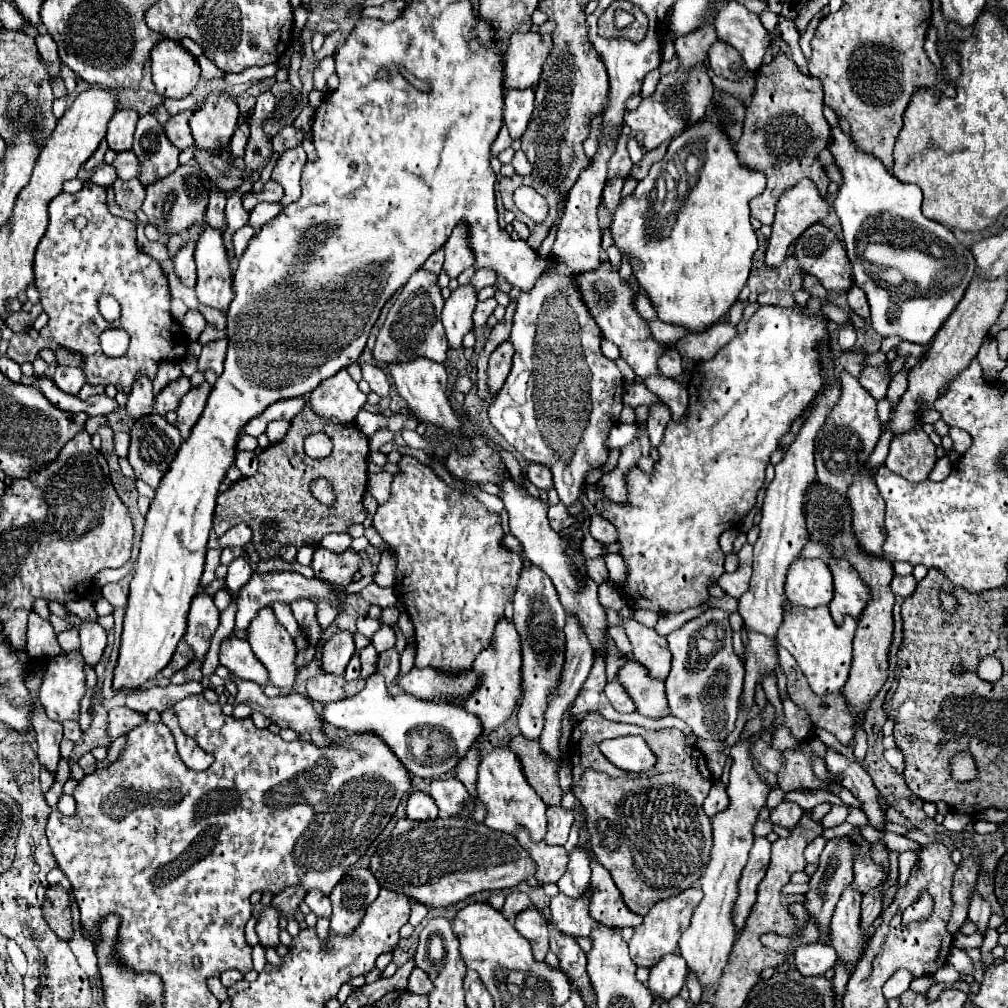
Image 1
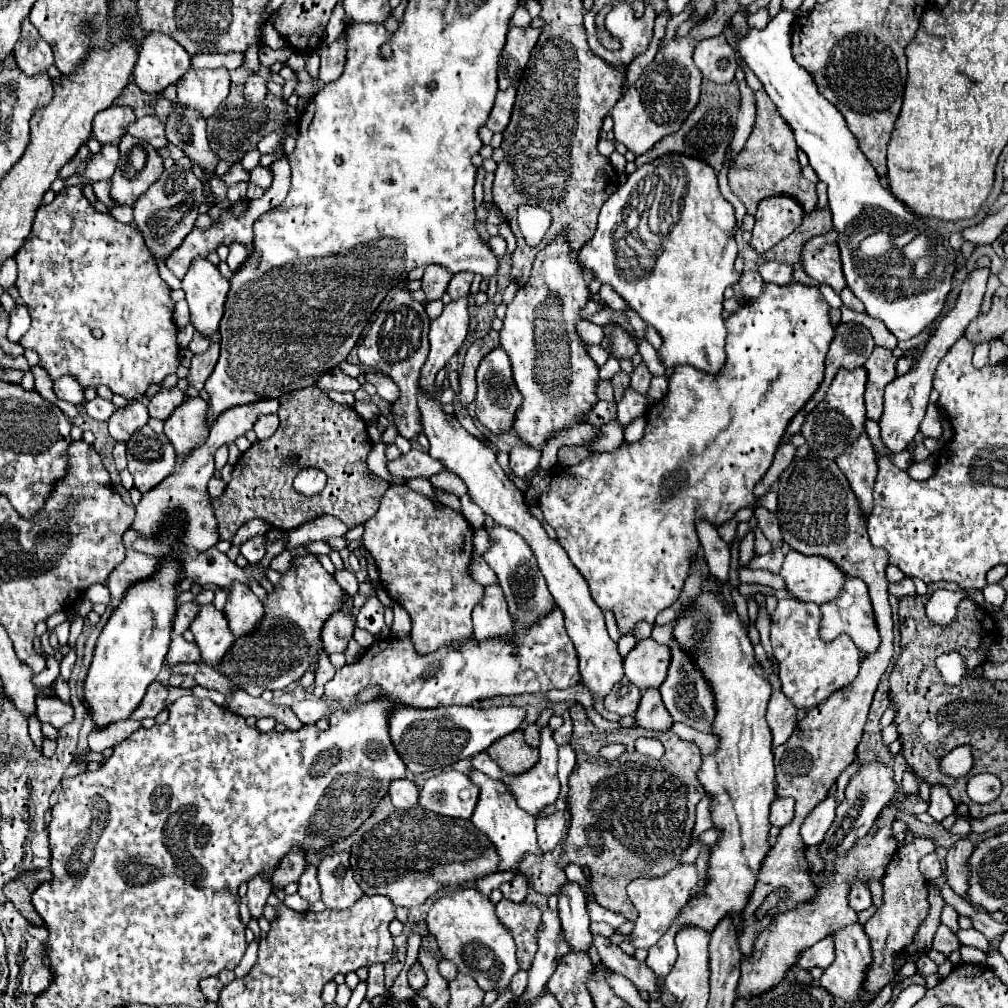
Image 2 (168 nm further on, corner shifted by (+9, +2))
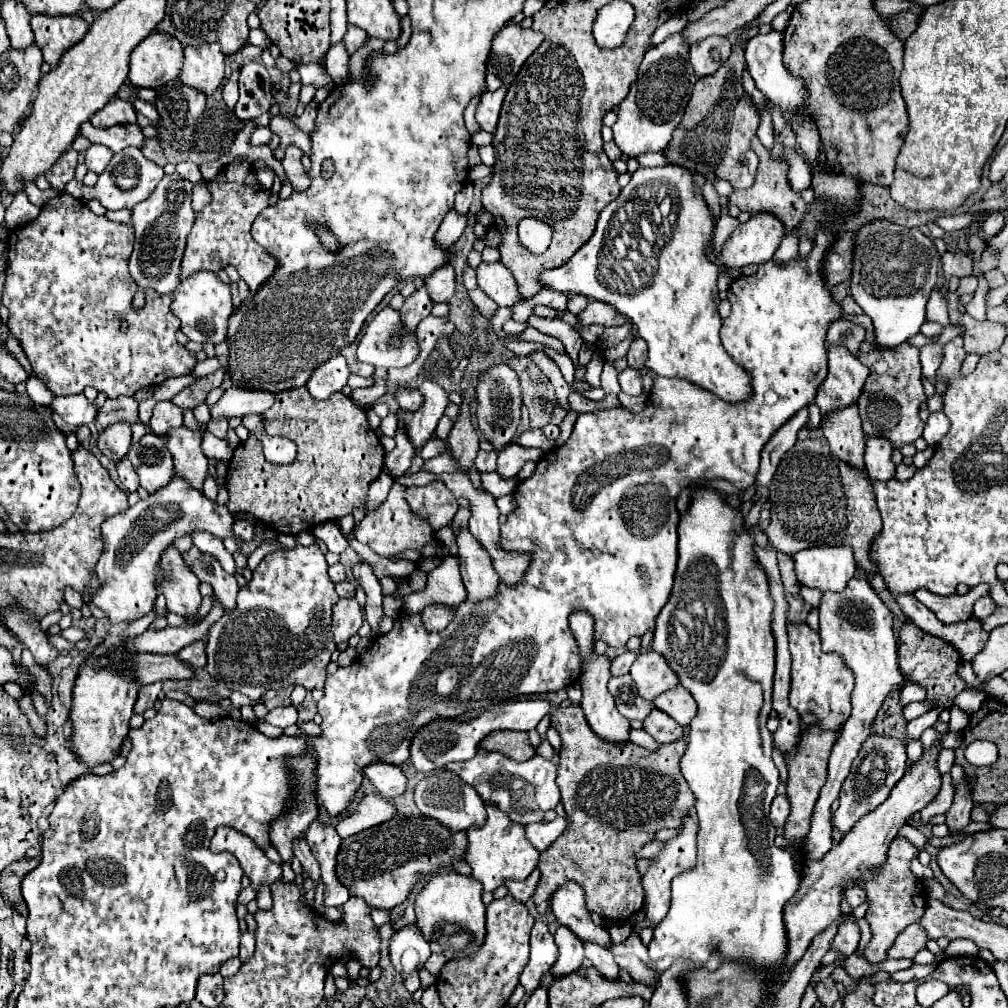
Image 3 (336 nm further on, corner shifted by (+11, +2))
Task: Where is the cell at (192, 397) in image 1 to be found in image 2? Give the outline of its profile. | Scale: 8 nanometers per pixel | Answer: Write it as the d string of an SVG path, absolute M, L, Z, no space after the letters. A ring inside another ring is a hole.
M203 398L185 400L167 420L165 434L179 456L187 456L199 448L209 436L207 402Z

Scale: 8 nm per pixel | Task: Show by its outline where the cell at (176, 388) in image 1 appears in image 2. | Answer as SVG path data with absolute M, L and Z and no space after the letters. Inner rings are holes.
M179 388L173 390L159 390L151 400L149 400L149 416L157 418L157 420L167 420L171 416L171 412L183 404L183 392Z

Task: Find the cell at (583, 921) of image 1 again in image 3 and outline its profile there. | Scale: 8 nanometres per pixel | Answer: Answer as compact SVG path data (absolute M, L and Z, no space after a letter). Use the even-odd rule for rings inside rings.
M537 920L531 930L531 958L525 966L519 982L525 988L525 994L533 994L541 986L543 976L547 976L557 960L557 944L543 920Z

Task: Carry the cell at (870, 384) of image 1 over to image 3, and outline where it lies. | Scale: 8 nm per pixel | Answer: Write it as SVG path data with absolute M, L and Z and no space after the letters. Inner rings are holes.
M873 344L861 346L861 356L869 368L871 374L863 386L861 398L857 402L859 414L863 420L863 432L867 436L883 436L893 442L895 448L901 448L903 444L913 444L921 432L923 422L919 420L919 406L927 400L925 390L919 382L919 358L915 358L915 348L909 344L903 344L895 350L889 348L875 348Z

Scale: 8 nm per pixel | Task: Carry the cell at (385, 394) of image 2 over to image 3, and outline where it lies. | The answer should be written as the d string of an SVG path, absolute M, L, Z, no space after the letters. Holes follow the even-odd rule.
M397 388L395 400L399 402L399 408L411 410L411 412L421 406L421 394L417 390L411 390L411 388Z

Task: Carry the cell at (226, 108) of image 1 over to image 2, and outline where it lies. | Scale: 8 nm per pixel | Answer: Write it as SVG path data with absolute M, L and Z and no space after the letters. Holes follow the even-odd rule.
M189 68L177 82L177 98L183 106L195 108L203 118L211 116L229 94L229 70L195 70Z

